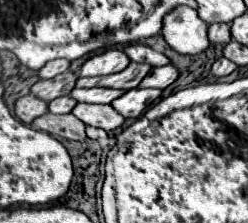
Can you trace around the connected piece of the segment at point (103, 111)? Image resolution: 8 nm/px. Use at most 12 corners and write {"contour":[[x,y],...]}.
{"contour":[[78,103],[72,113],[86,125],[118,129],[124,117],[112,105]]}

